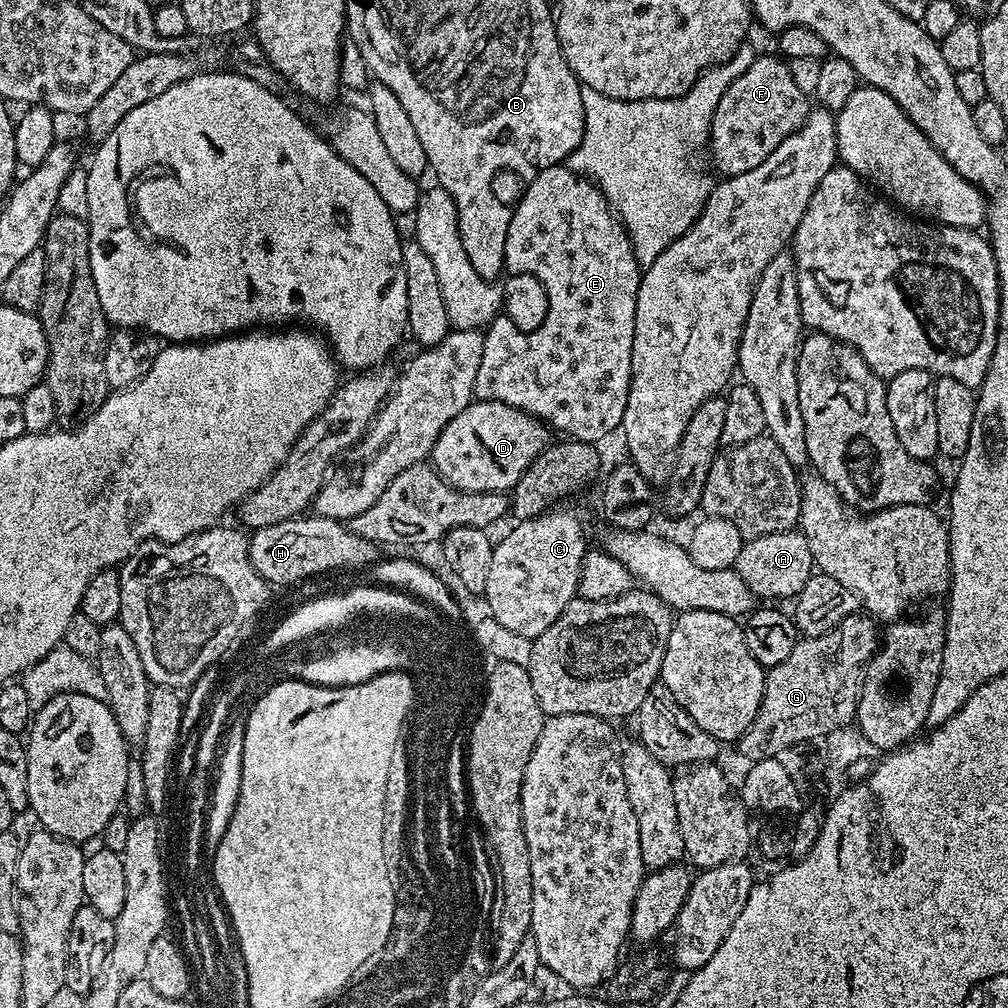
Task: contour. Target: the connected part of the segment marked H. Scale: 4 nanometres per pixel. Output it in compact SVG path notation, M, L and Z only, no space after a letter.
M315 514L278 522L278 526L257 528L251 533L248 542L254 570L258 570L262 579L272 586L296 584L307 576L320 576L323 572L336 572L339 568L363 569L377 559L376 552L377 545L354 534L347 523Z

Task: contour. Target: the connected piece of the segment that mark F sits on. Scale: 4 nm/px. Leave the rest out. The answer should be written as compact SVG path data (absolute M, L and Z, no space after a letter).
M757 55L750 70L726 86L726 94L722 94L712 115L706 152L712 155L712 164L721 172L719 175L737 176L754 170L754 166L762 166L781 142L804 125L810 111L808 100L809 93L798 90L787 63L779 55Z

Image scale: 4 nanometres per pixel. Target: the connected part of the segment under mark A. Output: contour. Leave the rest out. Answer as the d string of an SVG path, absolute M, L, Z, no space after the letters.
M799 530L745 540L734 567L753 597L761 596L764 602L791 601L814 574L810 546L806 546L806 538Z

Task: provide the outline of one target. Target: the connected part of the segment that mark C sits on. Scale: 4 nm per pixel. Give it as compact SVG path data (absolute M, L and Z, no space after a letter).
M549 510L532 520L519 521L512 526L516 528L510 529L501 540L495 541L482 599L488 603L490 616L514 634L529 638L541 636L558 618L558 614L566 610L568 603L577 599L578 578L584 553L589 551L590 544L584 541L584 528L574 513L556 511Z

